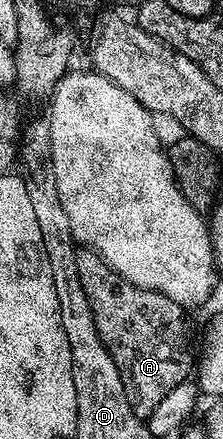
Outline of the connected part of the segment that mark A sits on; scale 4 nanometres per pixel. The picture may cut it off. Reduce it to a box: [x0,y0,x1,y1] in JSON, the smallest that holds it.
[76,247,194,420]

